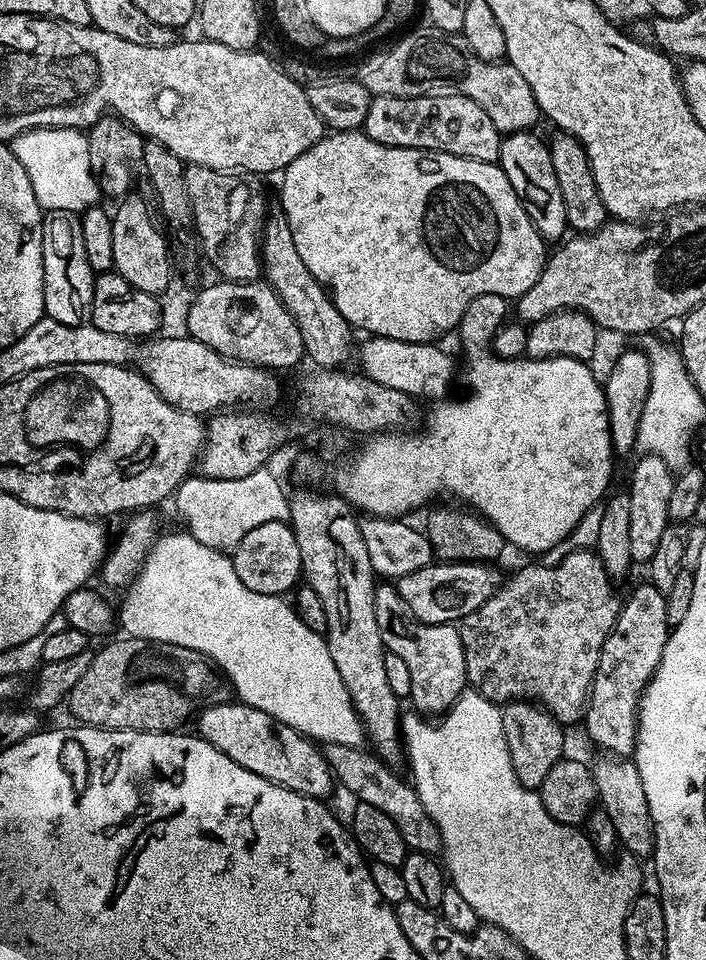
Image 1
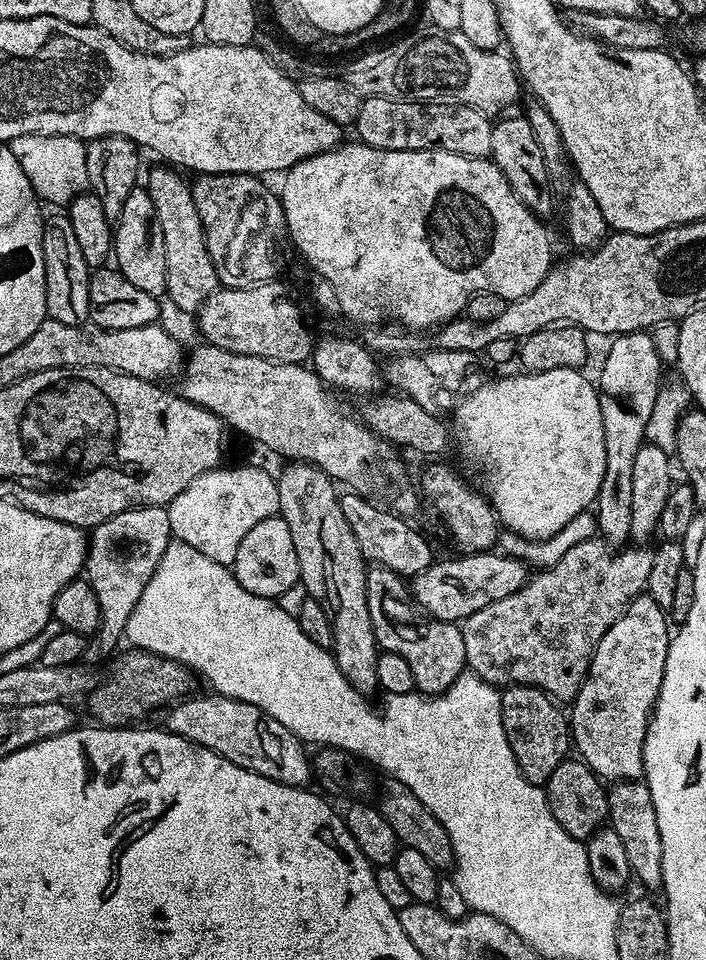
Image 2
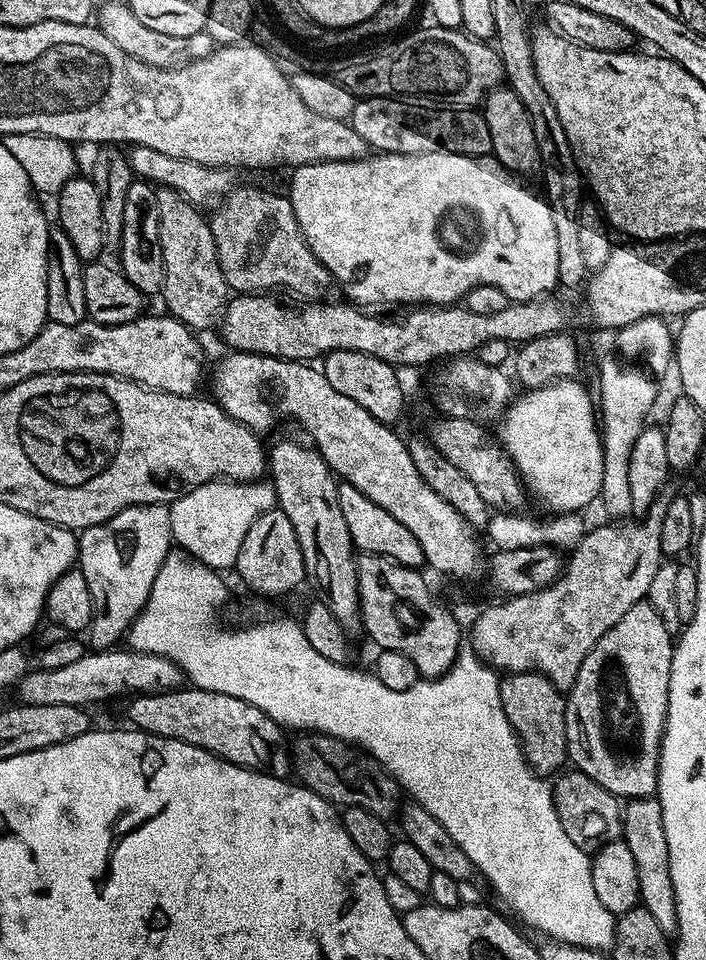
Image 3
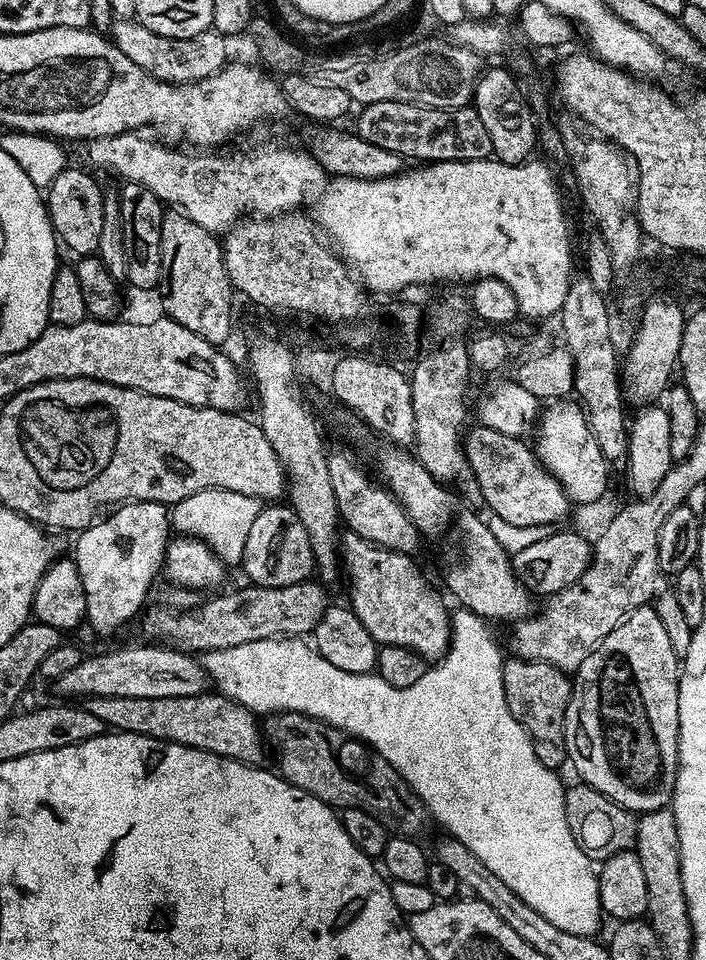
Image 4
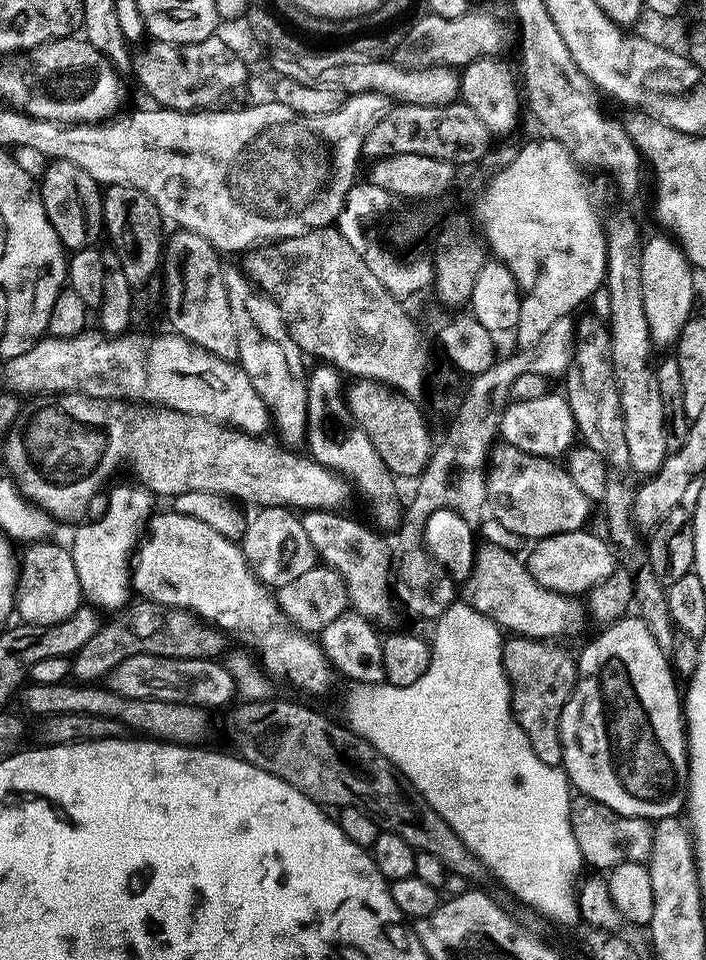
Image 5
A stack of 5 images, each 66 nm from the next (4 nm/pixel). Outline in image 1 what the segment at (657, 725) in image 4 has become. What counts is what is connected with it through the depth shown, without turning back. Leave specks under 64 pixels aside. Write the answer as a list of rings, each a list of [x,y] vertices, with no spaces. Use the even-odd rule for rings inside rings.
[[[643,582],[623,601],[616,624],[610,630],[598,658],[598,670],[588,691],[588,707],[584,709],[582,725],[588,736],[604,748],[605,753],[628,758],[636,750],[636,725],[640,714],[640,697],[652,675],[658,670],[662,650],[670,642],[670,625],[666,618],[665,593],[651,583]]]

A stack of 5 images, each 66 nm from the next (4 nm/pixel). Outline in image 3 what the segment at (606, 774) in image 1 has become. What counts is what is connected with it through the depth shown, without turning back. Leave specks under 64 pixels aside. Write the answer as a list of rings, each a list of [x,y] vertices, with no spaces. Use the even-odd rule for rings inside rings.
[[[659,799],[630,800],[622,808],[622,838],[634,854],[634,866],[638,870],[640,904],[650,910],[662,930],[672,934],[678,926],[674,882],[670,880],[670,850],[666,850],[666,830],[662,824],[662,806]]]

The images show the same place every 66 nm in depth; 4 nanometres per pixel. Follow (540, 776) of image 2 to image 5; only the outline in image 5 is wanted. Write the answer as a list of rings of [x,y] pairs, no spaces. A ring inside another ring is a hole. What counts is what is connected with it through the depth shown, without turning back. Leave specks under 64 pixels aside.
[[[513,635],[511,638],[505,639],[503,641],[504,646],[504,672],[508,675],[508,687],[510,689],[510,695],[512,697],[512,715],[515,719],[516,724],[523,732],[526,734],[526,738],[530,742],[530,746],[534,750],[534,754],[538,754],[538,758],[542,762],[546,762],[547,764],[556,766],[561,762],[560,759],[565,759],[566,750],[562,746],[562,742],[560,741],[560,719],[562,718],[562,714],[564,713],[565,706],[568,705],[568,701],[572,698],[572,692],[576,688],[576,665],[577,661],[575,659],[572,660],[567,656],[566,653],[562,652],[558,648],[554,648],[550,642],[545,642],[543,640],[534,640],[526,636],[518,636]]]

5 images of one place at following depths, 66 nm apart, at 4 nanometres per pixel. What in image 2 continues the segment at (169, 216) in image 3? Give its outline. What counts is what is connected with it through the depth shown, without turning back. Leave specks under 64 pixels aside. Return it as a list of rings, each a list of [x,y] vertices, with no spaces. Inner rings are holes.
[[[168,166],[160,167],[164,168],[156,168],[149,174],[146,187],[154,202],[154,214],[158,214],[158,226],[162,226],[162,243],[166,245],[166,286],[168,287],[166,296],[167,299],[172,299],[174,307],[196,314],[206,302],[206,298],[210,298],[210,294],[214,294],[218,287],[214,262],[210,258],[210,250],[206,250],[206,234],[202,218],[198,218],[198,206],[194,206],[192,184],[184,181],[179,171]]]

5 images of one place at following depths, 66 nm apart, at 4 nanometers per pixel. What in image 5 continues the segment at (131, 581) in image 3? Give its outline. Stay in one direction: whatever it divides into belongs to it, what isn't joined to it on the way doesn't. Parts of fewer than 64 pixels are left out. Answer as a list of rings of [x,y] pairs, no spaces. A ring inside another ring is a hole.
[[[116,488],[108,496],[108,513],[93,524],[84,524],[70,543],[74,558],[74,570],[78,570],[78,582],[83,599],[92,608],[116,614],[129,603],[130,598],[130,556],[128,551],[141,543],[146,532],[146,521],[153,515],[153,493],[136,490],[128,496],[124,488]]]

